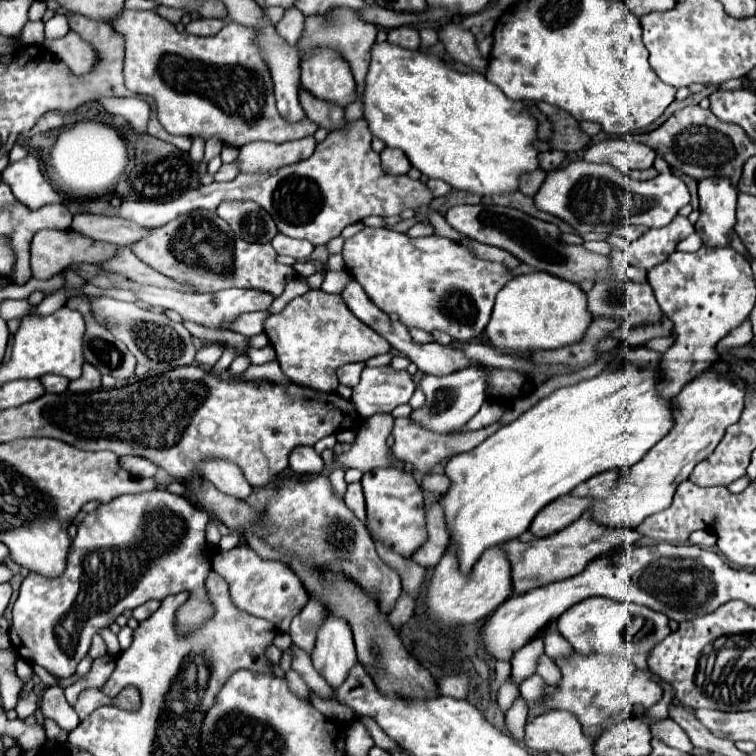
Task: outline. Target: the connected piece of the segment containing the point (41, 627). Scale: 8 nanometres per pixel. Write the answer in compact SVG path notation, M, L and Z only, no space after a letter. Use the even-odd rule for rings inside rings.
M165 489L121 495L109 503L101 503L79 523L77 537L71 543L67 567L61 577L41 577L39 573L29 573L23 579L9 627L11 647L25 649L23 657L27 661L45 667L57 677L71 677L77 669L77 663L87 655L93 635L115 623L125 609L135 609L149 599L165 599L171 595L171 585L173 593L197 593L199 589L199 595L203 597L205 579L211 571L209 545L205 539L207 521L207 511L197 509L187 499Z

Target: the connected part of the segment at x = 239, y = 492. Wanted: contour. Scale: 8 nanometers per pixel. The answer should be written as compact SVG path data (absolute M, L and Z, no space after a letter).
M221 459L205 461L201 469L205 473L205 479L211 481L221 493L229 493L231 497L245 501L253 491L253 487L241 475L241 469L229 461L221 461Z

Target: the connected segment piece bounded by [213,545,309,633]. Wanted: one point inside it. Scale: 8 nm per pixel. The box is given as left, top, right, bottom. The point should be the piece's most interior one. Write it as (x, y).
(268, 589)

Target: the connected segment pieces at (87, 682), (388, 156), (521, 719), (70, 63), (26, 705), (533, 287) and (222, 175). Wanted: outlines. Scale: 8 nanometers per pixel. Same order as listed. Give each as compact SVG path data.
M103 655L103 657L95 659L93 665L91 665L91 671L85 677L81 677L73 685L65 687L65 697L67 697L69 705L73 705L77 701L77 695L83 689L89 689L89 687L99 689L99 687L103 687L105 681L111 677L113 669L115 669L115 659L111 655Z
M385 147L381 153L381 163L383 163L385 173L389 173L389 175L407 175L411 169L411 163L407 161L407 157L401 149Z
M519 695L519 697L513 701L513 705L511 705L511 709L507 711L507 717L505 717L509 731L511 731L511 735L513 735L517 741L523 739L523 727L525 727L525 723L527 723L525 719L527 719L527 705L525 705L525 699Z
M69 31L61 39L45 39L43 47L59 57L75 75L83 75L91 71L97 61L97 53L89 43L85 43L75 31Z
M29 691L25 697L21 697L21 699L17 701L17 707L15 707L15 711L17 711L19 719L25 719L25 717L29 717L29 715L33 715L33 713L35 713L37 705L39 705L39 699L37 699L37 695L35 695L33 691Z
M527 273L513 277L497 293L495 309L487 325L487 339L495 349L505 353L531 349L559 349L583 339L593 317L587 311L587 295L579 285L561 281L551 273Z
M229 163L229 165L223 165L219 169L219 173L215 175L215 181L233 181L237 175L239 175L237 163Z

